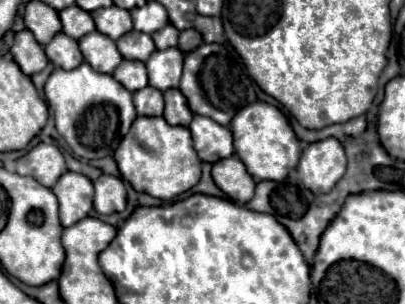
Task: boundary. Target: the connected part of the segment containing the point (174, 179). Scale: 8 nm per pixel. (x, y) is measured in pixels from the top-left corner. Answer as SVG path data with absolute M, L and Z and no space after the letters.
M137 117L121 143L113 159L117 161L121 177L139 193L149 193L157 199L173 199L189 191L201 179L201 161L193 149L187 127L173 127L163 117Z

